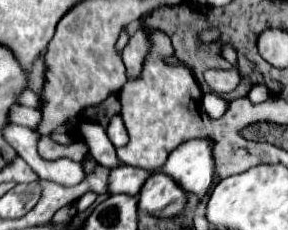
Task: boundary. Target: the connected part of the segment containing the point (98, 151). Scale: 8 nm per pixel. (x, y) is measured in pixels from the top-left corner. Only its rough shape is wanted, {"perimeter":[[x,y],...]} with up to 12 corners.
{"perimeter":[[79,123],[93,159],[103,167],[123,165],[99,123]]}

